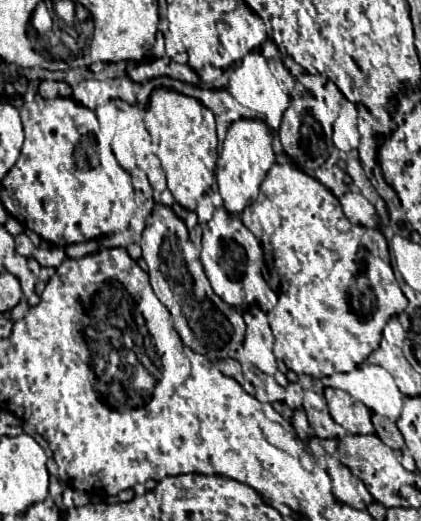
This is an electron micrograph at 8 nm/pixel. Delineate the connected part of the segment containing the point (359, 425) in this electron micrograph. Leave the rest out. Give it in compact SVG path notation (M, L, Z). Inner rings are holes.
M326 387L324 397L328 401L330 407L330 415L336 423L340 423L348 433L370 433L372 431L372 423L370 423L370 413L368 409L352 399L346 391L334 389L334 387Z

